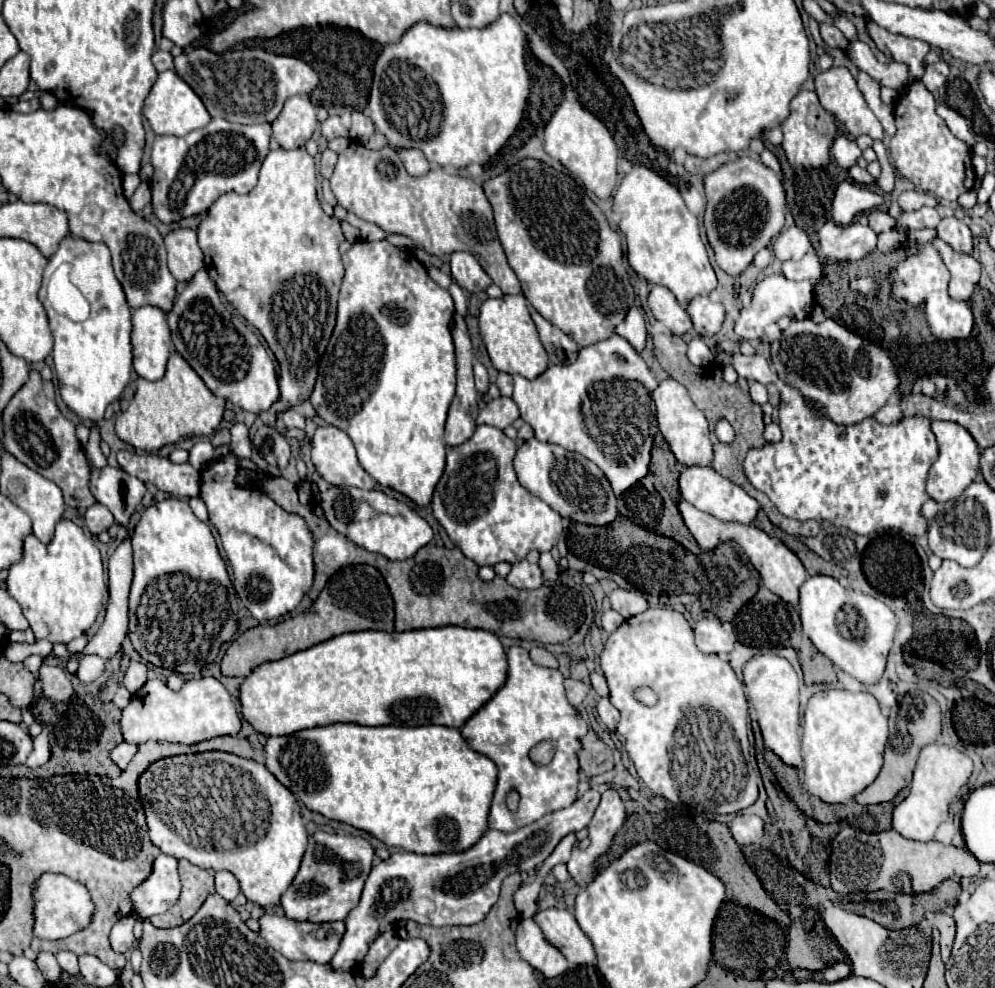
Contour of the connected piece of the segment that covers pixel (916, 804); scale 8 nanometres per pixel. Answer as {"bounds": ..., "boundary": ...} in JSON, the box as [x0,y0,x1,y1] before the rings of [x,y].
{"bounds":[893,744,973,842],"boundary":[[[945,744],[925,746],[919,754],[917,768],[915,768],[913,780],[909,784],[909,794],[893,810],[893,828],[909,840],[919,840],[919,842],[931,840],[937,826],[947,818],[949,804],[955,798],[955,794],[959,792],[959,788],[971,776],[971,770],[973,770],[971,758],[963,752],[959,752],[957,748],[945,746]]]}

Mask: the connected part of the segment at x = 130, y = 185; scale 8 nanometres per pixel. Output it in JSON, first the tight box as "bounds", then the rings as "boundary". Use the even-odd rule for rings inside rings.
{"bounds":[123,174,141,198],"boundary":[[[127,174],[127,176],[123,178],[123,192],[125,192],[125,196],[127,196],[127,198],[131,198],[139,184],[141,184],[139,174]]]}

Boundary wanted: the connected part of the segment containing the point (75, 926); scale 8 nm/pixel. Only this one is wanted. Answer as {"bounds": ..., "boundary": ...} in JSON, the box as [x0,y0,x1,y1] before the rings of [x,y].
{"bounds":[33,872,95,940],"boundary":[[[43,872],[43,876],[39,876],[39,880],[35,880],[33,900],[35,900],[33,936],[45,938],[45,940],[67,938],[73,932],[81,930],[83,926],[89,924],[89,918],[91,918],[93,908],[95,908],[91,902],[91,896],[89,896],[87,888],[83,888],[83,884],[71,880],[69,876],[53,874],[53,872]]]}

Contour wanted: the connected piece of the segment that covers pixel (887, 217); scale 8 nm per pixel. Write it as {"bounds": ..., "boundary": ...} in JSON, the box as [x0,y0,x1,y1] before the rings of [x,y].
{"bounds":[869,210,897,232],"boundary":[[[879,210],[869,212],[869,226],[875,232],[891,232],[891,230],[895,230],[895,224],[897,224],[897,220],[889,212],[879,212]]]}

